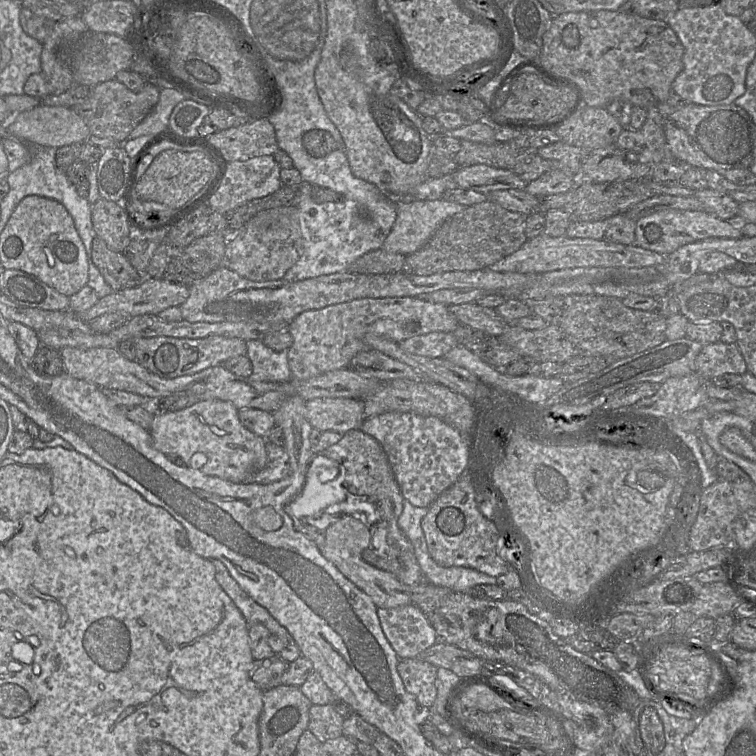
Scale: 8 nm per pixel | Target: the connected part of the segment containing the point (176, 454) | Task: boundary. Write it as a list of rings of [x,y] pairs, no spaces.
[[[203,400],[182,410],[154,414],[149,433],[154,448],[170,460],[175,459],[188,468],[233,483],[245,483],[251,475],[262,470],[267,463],[266,439],[255,435],[241,424],[238,410],[230,402]]]

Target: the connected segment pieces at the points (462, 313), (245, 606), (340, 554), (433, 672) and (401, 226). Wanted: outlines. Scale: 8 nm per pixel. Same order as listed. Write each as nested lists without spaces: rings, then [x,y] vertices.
[[[472,302],[449,306],[459,325],[469,326],[488,336],[499,337],[509,325],[496,313],[495,309]]]
[[[209,559],[215,567],[215,578],[242,613],[248,625],[263,624],[271,634],[295,643],[289,632],[261,605],[255,602],[231,577],[227,568],[217,559]]]
[[[343,515],[330,525],[321,535],[321,554],[337,569],[364,591],[378,608],[395,608],[412,604],[411,587],[401,582],[395,575],[365,562],[362,554],[372,548],[372,535],[369,518]]]
[[[415,658],[400,659],[397,669],[406,690],[422,708],[431,708],[437,698],[437,668],[435,665]]]
[[[442,198],[433,200],[395,199],[395,204],[397,209],[396,220],[381,248],[387,252],[405,256],[422,248],[447,219],[467,208]]]

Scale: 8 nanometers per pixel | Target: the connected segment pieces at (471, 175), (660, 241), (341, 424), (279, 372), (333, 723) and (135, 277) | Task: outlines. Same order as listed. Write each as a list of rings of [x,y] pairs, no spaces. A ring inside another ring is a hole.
[[[475,164],[470,166],[458,167],[451,173],[458,187],[472,189],[488,194],[495,190],[517,189],[524,190],[529,182],[524,181],[512,169],[495,168],[485,164]]]
[[[664,210],[636,221],[634,244],[667,256],[678,248],[708,238],[739,239],[743,237],[740,228],[733,221],[725,221],[705,211]]]
[[[315,398],[306,401],[306,417],[321,432],[345,434],[360,429],[366,419],[363,399]]]
[[[262,340],[246,341],[246,356],[251,362],[252,373],[247,378],[255,382],[287,382],[291,379],[291,370],[287,360],[287,351],[273,351]]]
[[[332,704],[311,705],[308,730],[322,743],[342,736],[345,717]]]
[[[97,235],[92,241],[92,261],[113,292],[135,287],[145,277],[130,264],[123,252],[111,250]]]

